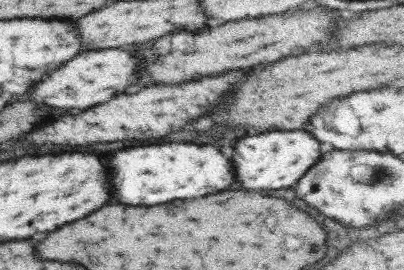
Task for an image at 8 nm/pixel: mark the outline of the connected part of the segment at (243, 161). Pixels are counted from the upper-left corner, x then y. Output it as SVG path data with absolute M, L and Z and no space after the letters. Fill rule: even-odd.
M302 130L290 132L266 132L258 136L244 136L232 150L234 182L242 190L278 190L292 186L320 156L320 146L314 138ZM274 148L274 150L272 150Z

